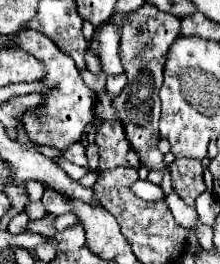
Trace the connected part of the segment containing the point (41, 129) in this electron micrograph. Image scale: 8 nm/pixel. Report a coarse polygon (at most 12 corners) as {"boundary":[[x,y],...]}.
{"boundary":[[43,33],[17,45],[45,65],[47,99],[23,115],[35,143],[65,149],[93,121],[95,93]]}

